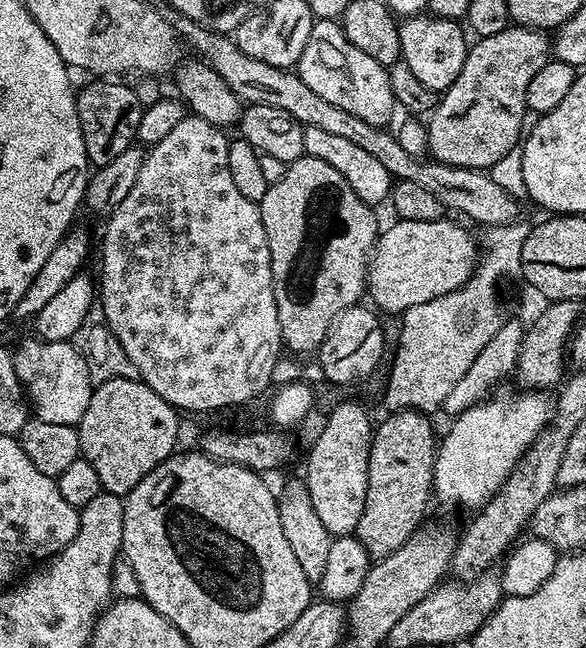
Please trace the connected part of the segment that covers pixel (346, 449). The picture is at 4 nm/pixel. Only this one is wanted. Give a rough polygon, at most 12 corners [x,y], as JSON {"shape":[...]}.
{"shape":[[348,400],[329,414],[302,480],[333,538],[366,506],[374,420]]}

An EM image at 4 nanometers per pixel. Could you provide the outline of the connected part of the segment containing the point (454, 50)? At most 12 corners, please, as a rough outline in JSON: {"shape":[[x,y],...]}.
{"shape":[[431,14],[399,21],[400,54],[414,78],[443,94],[470,40]]}

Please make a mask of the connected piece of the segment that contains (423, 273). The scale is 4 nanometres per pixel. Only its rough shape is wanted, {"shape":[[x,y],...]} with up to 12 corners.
{"shape":[[449,218],[397,219],[366,292],[402,314],[464,286],[478,240]]}

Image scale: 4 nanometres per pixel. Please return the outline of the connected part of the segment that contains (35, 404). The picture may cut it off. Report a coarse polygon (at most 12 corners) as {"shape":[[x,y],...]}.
{"shape":[[24,340],[12,365],[35,419],[79,425],[93,383],[75,343]]}

